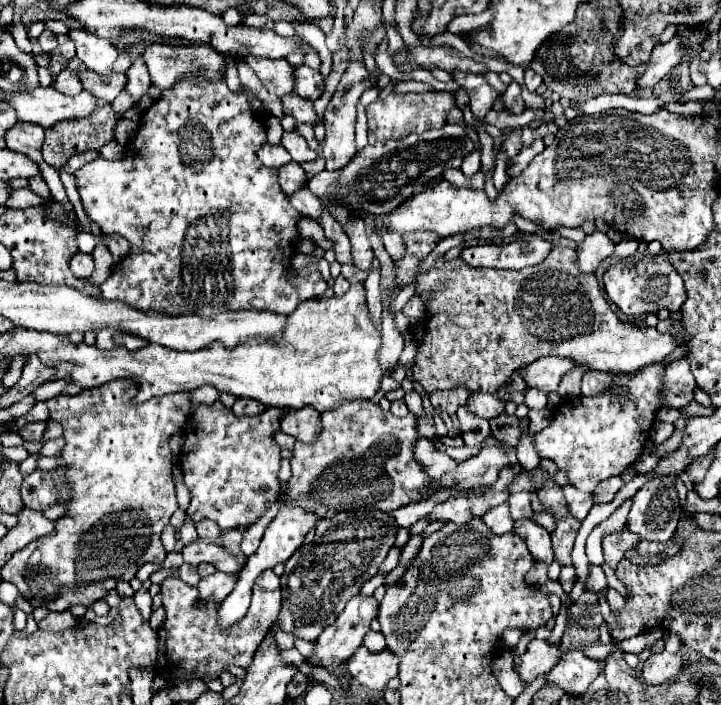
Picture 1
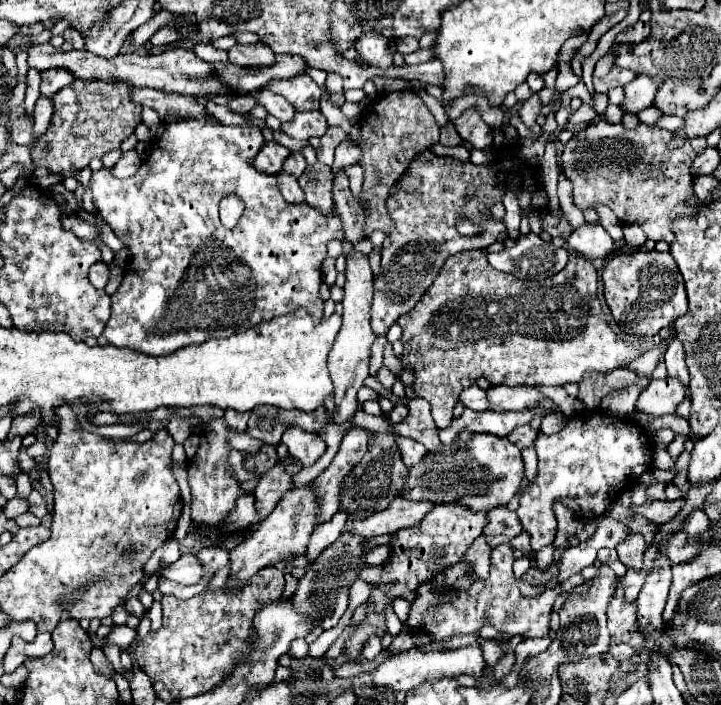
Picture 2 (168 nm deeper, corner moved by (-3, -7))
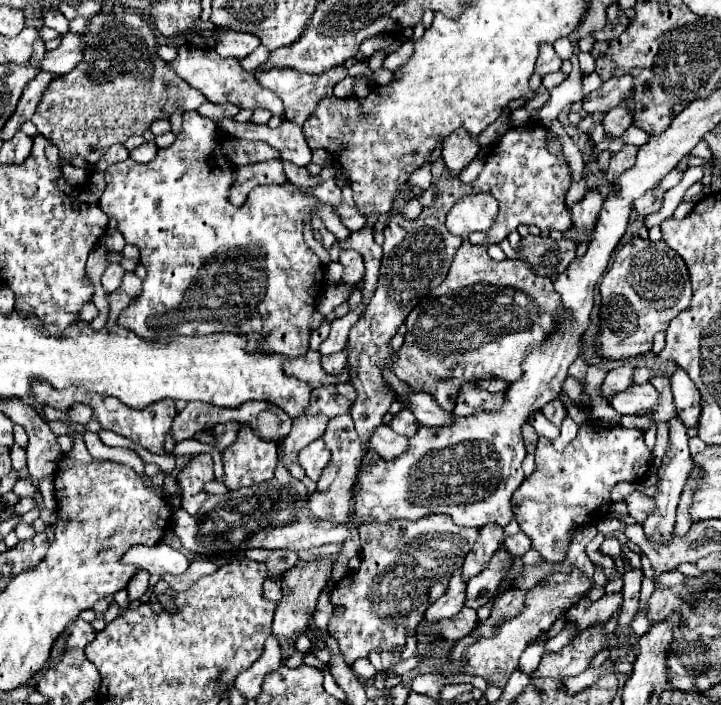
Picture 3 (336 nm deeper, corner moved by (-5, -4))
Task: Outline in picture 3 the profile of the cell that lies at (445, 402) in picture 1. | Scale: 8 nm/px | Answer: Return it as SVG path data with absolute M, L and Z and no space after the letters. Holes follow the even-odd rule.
M478 380L478 386L488 392L506 392L508 390L508 382L504 380Z

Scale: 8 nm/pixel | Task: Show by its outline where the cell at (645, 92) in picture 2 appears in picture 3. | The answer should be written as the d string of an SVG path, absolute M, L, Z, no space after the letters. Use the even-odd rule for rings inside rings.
M624 104L618 106L618 108L612 108L612 110L604 116L604 120L602 120L604 136L606 136L608 140L620 138L620 136L626 132L626 128L628 128L630 124L632 124L630 112L624 108Z

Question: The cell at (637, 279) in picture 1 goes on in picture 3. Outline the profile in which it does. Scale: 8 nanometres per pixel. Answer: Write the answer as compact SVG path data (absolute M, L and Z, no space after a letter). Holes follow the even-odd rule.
M632 238L614 256L614 266L600 282L600 330L594 354L604 360L626 360L652 350L654 334L664 332L672 318L684 312L692 300L688 266L668 244Z

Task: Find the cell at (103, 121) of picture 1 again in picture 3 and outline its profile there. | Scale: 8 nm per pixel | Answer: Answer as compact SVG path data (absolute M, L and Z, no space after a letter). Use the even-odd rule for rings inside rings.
M94 14L86 22L84 40L88 40L84 60L80 60L72 72L56 76L48 84L32 116L38 132L58 146L66 162L72 156L84 156L88 164L96 164L112 144L124 144L130 136L144 134L154 120L172 116L176 108L182 112L198 110L198 106L206 102L204 94L190 88L180 76L176 76L176 72L172 72L172 68L168 68L168 62L158 58L158 38L144 14Z

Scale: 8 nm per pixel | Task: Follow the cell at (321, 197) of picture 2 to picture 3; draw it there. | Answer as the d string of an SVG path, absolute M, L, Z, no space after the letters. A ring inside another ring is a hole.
M282 162L284 164L284 174L288 176L288 182L292 182L294 186L316 186L320 182L318 176L310 176L306 168L302 166L292 166L288 162Z

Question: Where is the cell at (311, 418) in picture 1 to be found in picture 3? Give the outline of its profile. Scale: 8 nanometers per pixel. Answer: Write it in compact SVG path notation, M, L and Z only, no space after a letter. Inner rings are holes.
M318 438L318 440L310 442L306 448L302 448L300 456L298 456L300 466L306 470L306 476L314 482L318 482L320 472L328 466L328 460L330 460L330 452L324 446L322 438Z

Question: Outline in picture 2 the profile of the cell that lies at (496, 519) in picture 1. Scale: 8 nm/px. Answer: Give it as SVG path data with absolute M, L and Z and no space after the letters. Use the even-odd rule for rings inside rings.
M482 535L466 551L466 559L472 565L472 569L478 573L480 579L486 579L486 575L488 575L490 553L492 553L492 547L486 543L486 537L482 537Z

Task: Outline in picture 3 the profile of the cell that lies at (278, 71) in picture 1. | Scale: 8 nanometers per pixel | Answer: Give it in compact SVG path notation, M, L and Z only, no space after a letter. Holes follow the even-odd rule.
M214 28L214 32L216 32L216 52L222 58L242 60L260 46L260 40L256 40L256 36L248 32L232 32L222 28Z

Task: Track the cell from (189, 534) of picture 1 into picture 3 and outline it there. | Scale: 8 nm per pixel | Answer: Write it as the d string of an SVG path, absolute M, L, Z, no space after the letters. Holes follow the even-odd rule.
M300 416L292 420L292 430L284 438L284 464L290 466L298 460L298 452L312 440L322 438L328 416Z

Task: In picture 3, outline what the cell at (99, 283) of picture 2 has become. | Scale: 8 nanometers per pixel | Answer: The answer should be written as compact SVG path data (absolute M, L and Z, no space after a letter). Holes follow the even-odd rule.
M110 264L110 266L106 268L106 272L102 274L102 286L104 286L104 290L106 290L108 294L114 292L116 288L120 288L122 278L124 278L124 268L122 268L120 264Z

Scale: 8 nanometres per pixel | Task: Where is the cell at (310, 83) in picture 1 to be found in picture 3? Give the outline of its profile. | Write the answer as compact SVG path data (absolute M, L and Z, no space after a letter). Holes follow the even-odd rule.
M336 66L328 72L322 72L320 76L314 76L314 74L306 74L306 72L296 72L292 68L256 68L254 70L254 76L258 80L258 84L262 88L268 88L272 90L274 94L280 96L280 100L284 102L284 108L286 108L286 118L294 124L304 124L304 120L314 112L316 104L324 98L324 96L330 96L332 94L332 88L344 80L348 76L348 70L346 66Z

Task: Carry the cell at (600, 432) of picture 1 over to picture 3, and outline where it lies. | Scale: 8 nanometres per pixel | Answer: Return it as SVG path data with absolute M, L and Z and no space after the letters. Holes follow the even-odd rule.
M582 424L576 440L562 452L554 450L550 440L540 438L536 446L536 470L514 492L512 510L520 530L530 536L532 548L542 560L550 564L562 562L576 530L608 516L610 490L618 482L640 482L646 478L650 454L644 444L644 430L640 428Z

